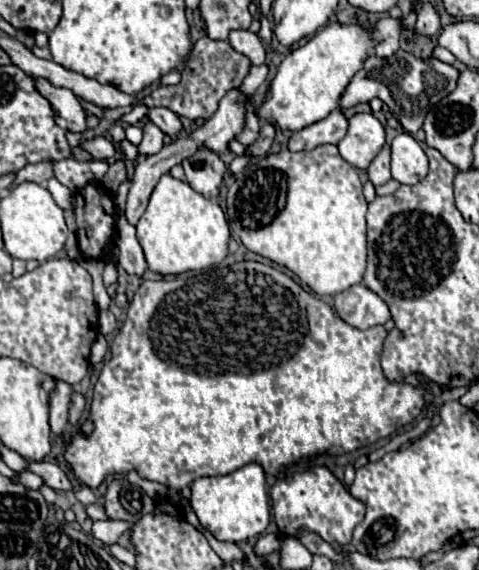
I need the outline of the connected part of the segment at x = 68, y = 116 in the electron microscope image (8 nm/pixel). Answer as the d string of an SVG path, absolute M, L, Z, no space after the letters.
M35 80L37 90L51 102L55 110L55 120L59 126L67 128L69 132L85 132L85 112L77 100L77 96L67 88L57 88L49 80Z

